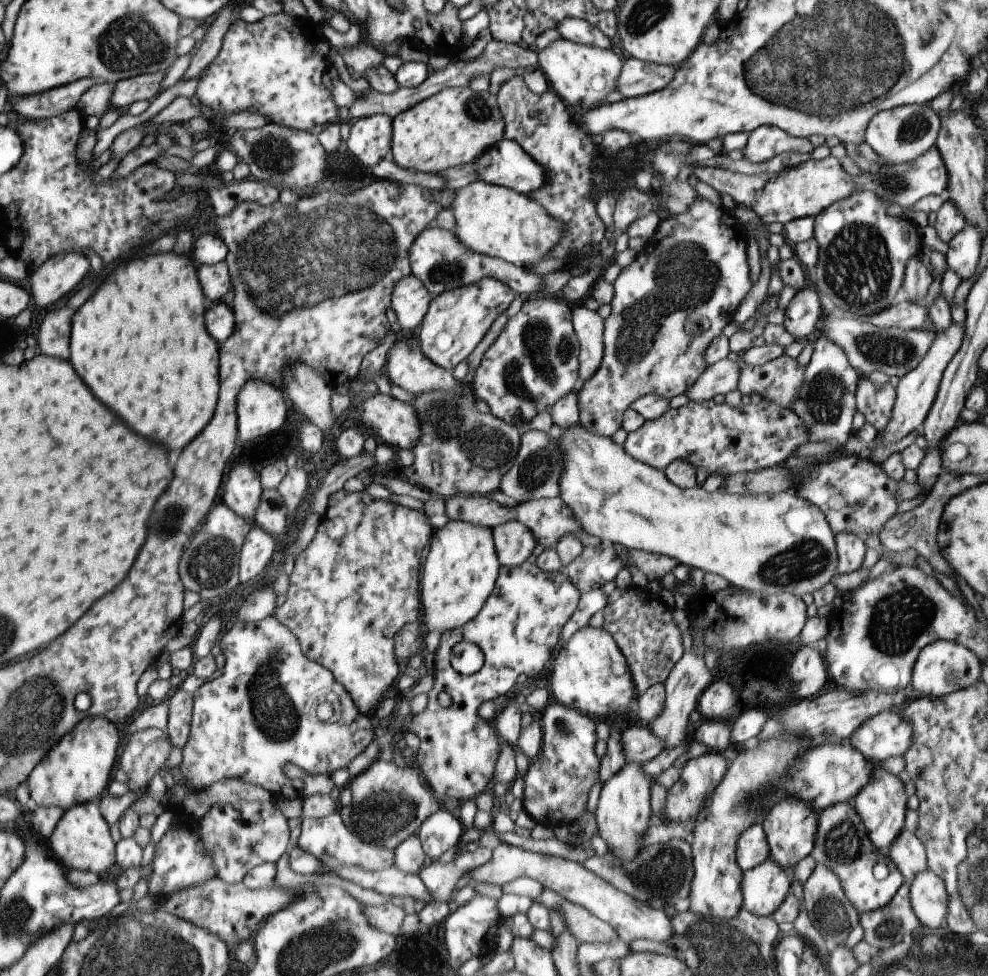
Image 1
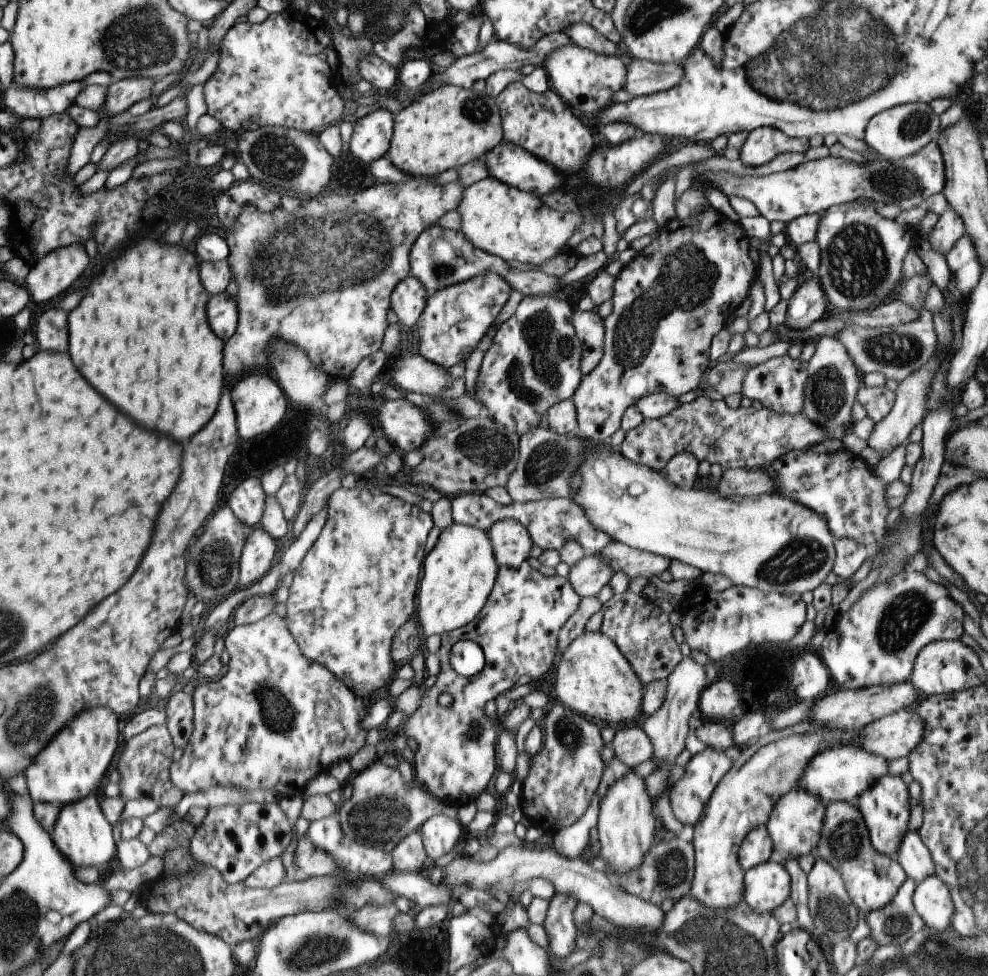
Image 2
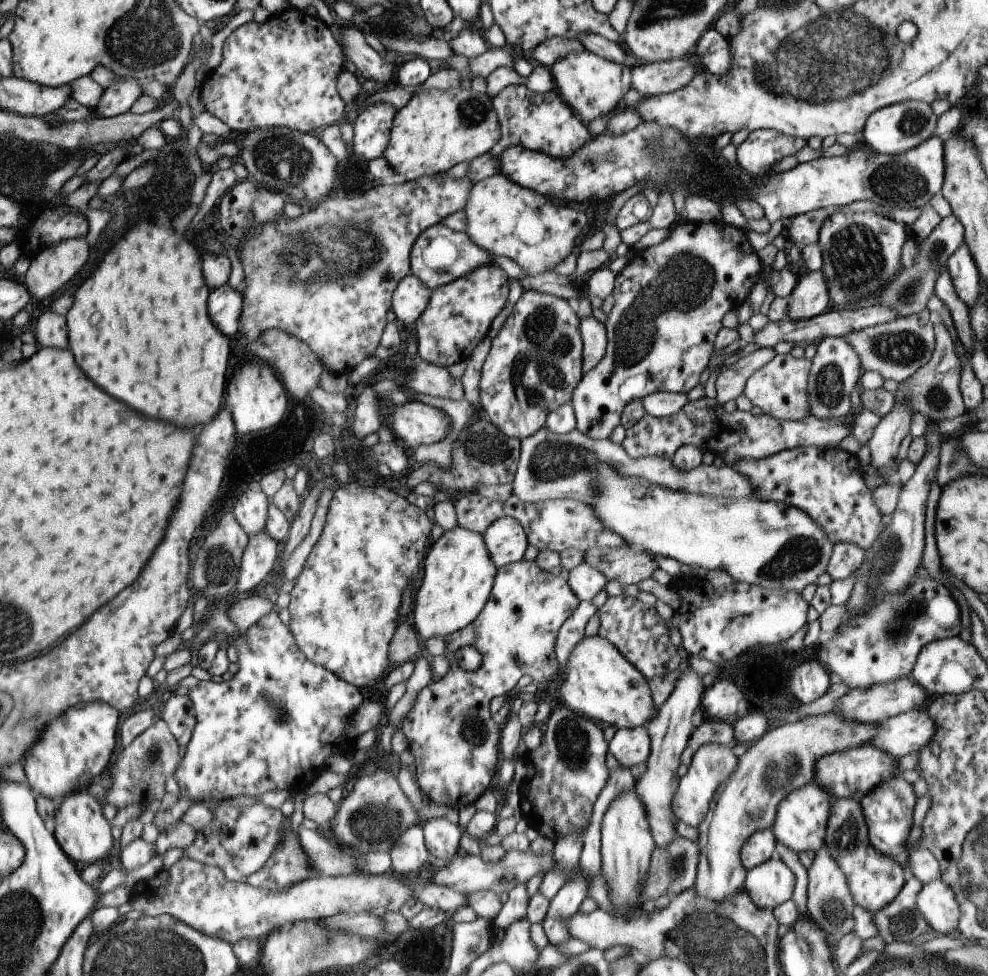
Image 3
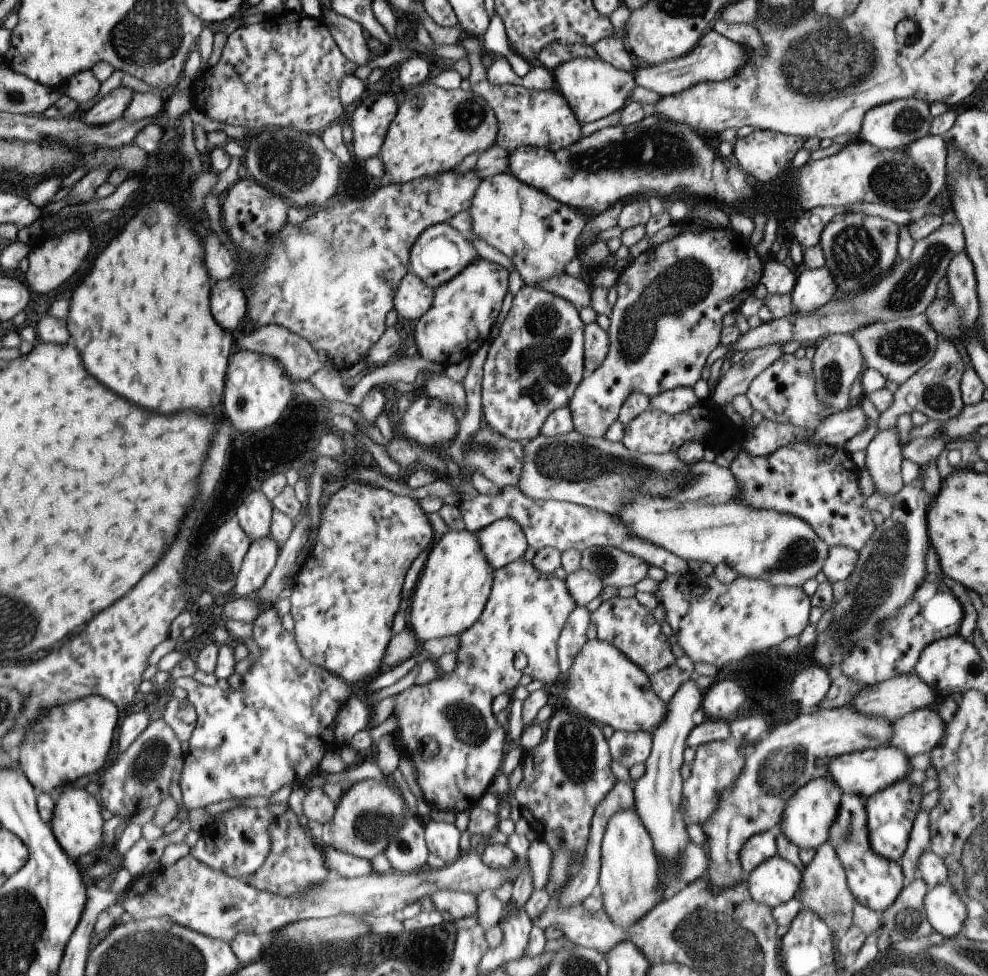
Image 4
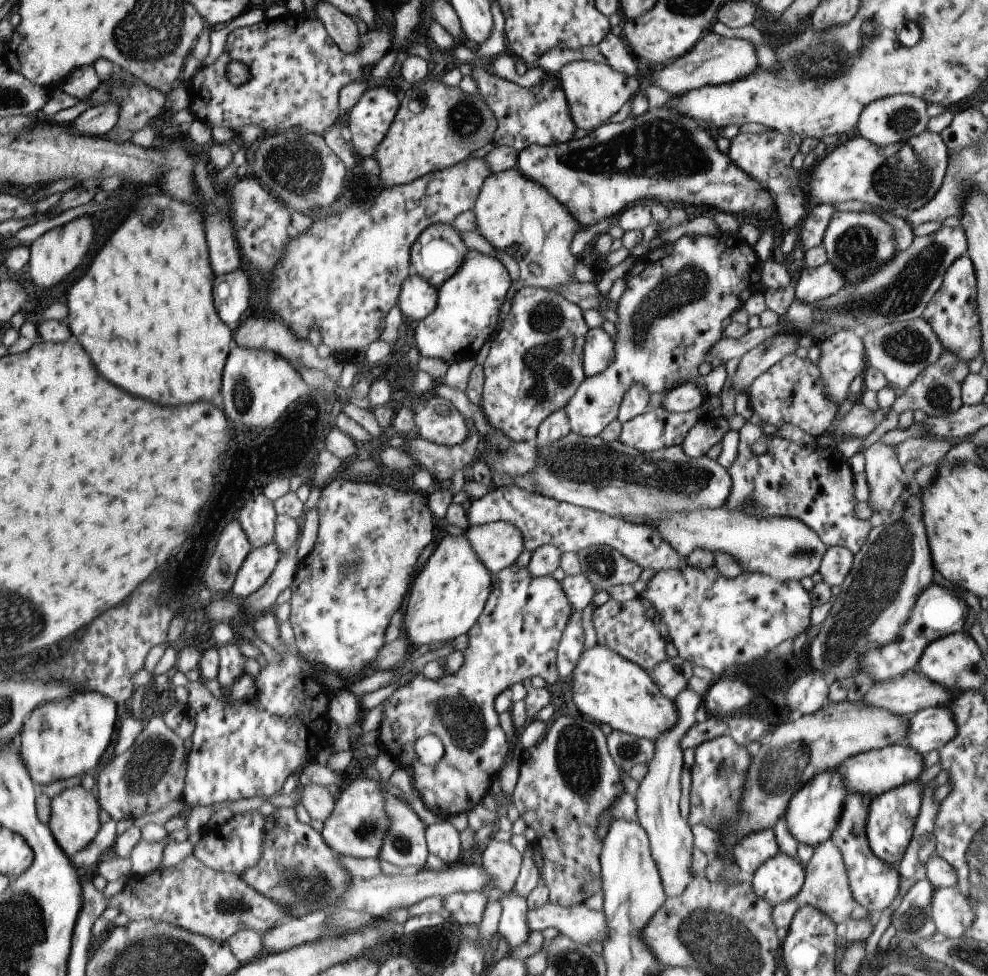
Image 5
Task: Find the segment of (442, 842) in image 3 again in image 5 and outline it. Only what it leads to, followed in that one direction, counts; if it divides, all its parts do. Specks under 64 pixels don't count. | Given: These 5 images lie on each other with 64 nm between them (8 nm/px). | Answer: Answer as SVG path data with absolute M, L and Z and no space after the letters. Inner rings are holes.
M448 820L428 826L425 838L431 855L440 858L448 866L458 862L461 850L460 833Z

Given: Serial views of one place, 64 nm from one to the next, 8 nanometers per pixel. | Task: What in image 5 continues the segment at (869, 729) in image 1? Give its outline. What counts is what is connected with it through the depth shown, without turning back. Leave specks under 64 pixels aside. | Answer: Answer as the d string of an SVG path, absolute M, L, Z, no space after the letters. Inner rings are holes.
M947 706L931 707L916 712L908 722L905 743L920 755L949 745L956 737L956 724Z

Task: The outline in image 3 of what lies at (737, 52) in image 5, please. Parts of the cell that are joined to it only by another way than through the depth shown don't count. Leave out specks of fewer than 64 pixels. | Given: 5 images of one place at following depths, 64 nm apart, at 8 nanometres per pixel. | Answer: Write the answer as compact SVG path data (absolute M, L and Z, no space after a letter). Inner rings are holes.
M713 26L700 37L700 40L694 48L694 52L688 56L688 58L646 63L642 66L636 67L632 66L631 88L636 89L642 94L647 94L648 97L671 93L683 89L697 73L695 64L690 61L692 60L692 56L694 56L694 54L697 55L701 68L706 73L712 73L713 75L726 74L730 70L733 61L733 54L731 51L731 46L729 45L729 39L718 33Z

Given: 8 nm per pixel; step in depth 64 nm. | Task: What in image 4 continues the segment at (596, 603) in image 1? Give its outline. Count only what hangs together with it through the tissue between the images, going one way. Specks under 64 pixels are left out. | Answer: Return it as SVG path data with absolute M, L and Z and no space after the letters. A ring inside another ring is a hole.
M586 606L577 608L568 616L557 646L557 660L559 672L565 676L574 664L578 650L587 642L587 628L591 622L592 614Z

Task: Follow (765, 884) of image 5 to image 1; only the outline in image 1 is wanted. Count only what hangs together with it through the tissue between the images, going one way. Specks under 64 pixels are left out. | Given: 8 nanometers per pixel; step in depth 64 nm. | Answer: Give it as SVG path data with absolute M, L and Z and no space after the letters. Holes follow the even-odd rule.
M768 858L743 872L741 887L743 905L752 914L768 916L780 908L791 892L791 880L784 868Z

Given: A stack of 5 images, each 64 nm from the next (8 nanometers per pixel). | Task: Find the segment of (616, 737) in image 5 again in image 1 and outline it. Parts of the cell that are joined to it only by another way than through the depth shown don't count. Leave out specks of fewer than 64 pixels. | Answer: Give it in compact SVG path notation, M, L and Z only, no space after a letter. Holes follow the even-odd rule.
M634 725L626 728L620 733L619 739L628 763L643 765L648 760L656 758L664 749L661 740L658 740L648 727L640 728Z

